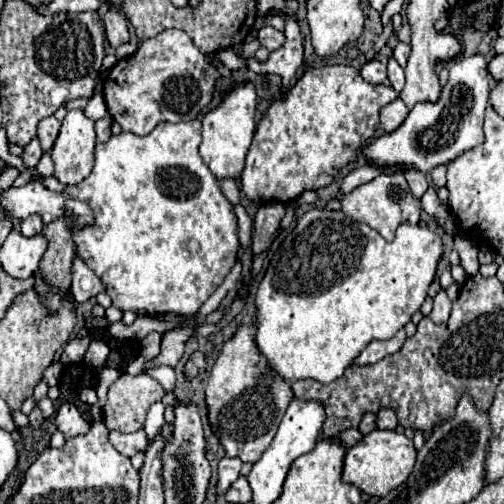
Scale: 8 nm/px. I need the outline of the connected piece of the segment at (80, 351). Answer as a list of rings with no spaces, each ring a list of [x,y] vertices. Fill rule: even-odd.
[[[91,335],[85,336],[81,339],[76,337],[71,340],[64,347],[60,362],[64,365],[80,362],[84,358],[84,354],[86,353],[86,350],[91,341]]]

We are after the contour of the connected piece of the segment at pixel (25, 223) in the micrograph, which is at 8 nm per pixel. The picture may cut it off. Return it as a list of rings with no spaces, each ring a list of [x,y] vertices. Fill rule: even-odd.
[[[28,216],[26,220],[22,220],[22,234],[24,236],[36,236],[42,234],[44,222],[40,220],[40,216]]]

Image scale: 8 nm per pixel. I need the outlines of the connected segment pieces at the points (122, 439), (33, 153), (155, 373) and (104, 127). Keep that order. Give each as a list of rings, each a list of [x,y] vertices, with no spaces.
[[[112,430],[110,432],[110,444],[114,448],[118,448],[122,454],[126,456],[134,456],[136,452],[140,452],[142,448],[146,448],[148,444],[148,438],[146,438],[146,432],[144,430],[138,430],[134,434],[122,434],[118,430]]]
[[[34,138],[26,148],[24,148],[24,154],[22,154],[22,160],[24,160],[24,166],[26,168],[34,168],[38,164],[42,156],[42,148],[40,148],[40,142]]]
[[[159,366],[146,371],[146,374],[154,377],[167,391],[172,391],[176,383],[176,373],[170,366]]]
[[[102,118],[96,122],[96,140],[98,142],[104,142],[104,140],[110,140],[110,118]]]

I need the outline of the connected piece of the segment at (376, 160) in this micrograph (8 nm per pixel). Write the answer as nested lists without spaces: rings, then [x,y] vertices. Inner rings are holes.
[[[474,54],[460,56],[448,70],[448,82],[442,86],[436,102],[418,102],[396,130],[372,138],[364,148],[362,156],[368,164],[378,168],[414,168],[430,172],[440,164],[448,164],[464,152],[484,142],[484,110],[488,104],[490,82],[488,82],[490,56]]]

